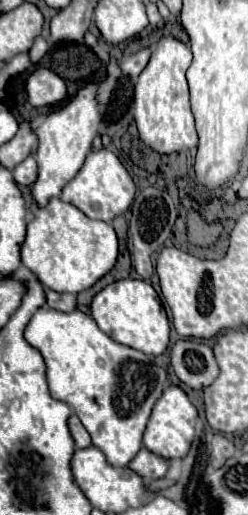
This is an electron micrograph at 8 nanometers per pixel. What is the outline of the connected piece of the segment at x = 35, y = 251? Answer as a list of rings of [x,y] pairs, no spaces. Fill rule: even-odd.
[[[60,198],[48,200],[46,206],[30,204],[30,214],[28,232],[20,246],[20,260],[24,270],[36,276],[46,288],[78,294],[90,288],[116,264],[118,238],[110,224],[90,220],[78,208],[62,202]]]

